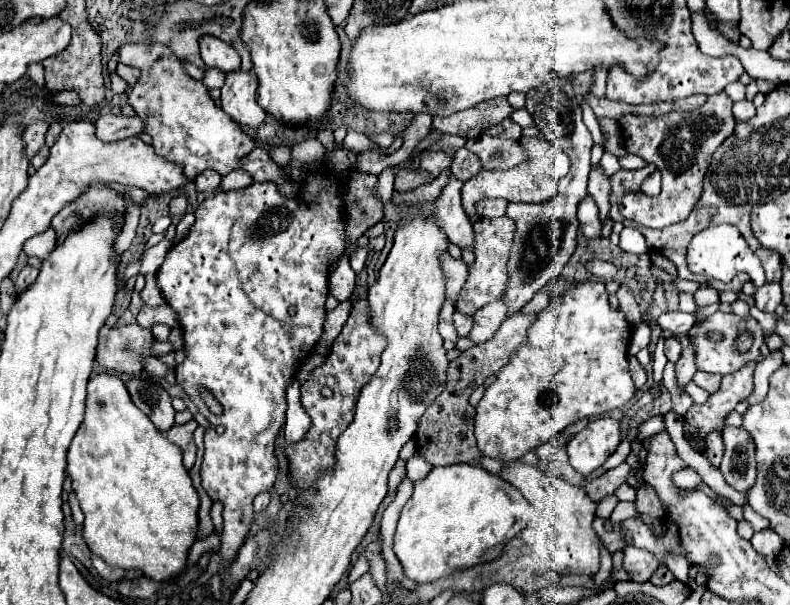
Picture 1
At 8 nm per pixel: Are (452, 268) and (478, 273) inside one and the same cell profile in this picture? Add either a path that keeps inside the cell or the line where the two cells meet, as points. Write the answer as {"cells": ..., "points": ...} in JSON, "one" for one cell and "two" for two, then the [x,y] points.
{"cells":"two","points":[[454,304],[456,303],[457,297],[459,297],[460,292],[463,290],[463,285],[465,284],[465,281],[467,281],[468,279],[468,266]]}

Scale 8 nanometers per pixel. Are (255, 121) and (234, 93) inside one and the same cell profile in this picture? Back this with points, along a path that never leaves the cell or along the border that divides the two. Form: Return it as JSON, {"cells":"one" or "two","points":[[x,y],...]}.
{"cells":"one","points":[[241,105]]}

